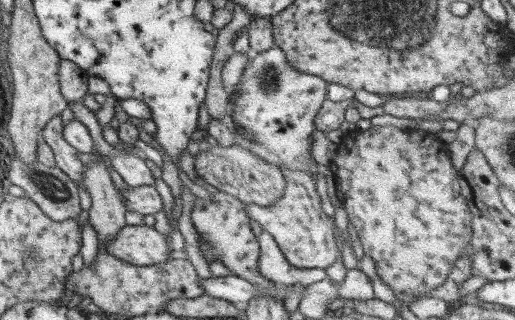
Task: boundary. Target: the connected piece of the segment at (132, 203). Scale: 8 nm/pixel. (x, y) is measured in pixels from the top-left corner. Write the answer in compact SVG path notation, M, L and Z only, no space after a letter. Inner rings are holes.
M139 185L138 187L129 187L129 190L120 191L124 211L130 214L136 213L142 216L153 215L161 211L161 203L158 190L151 185Z

